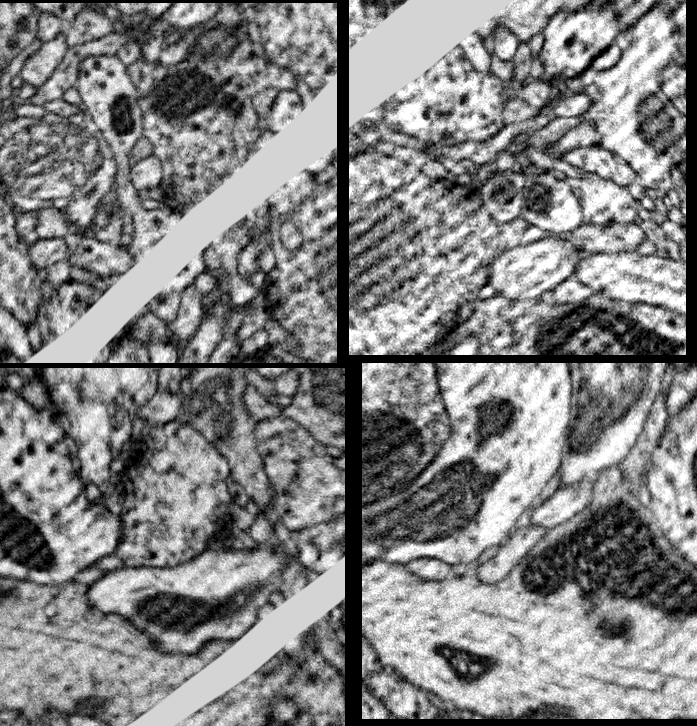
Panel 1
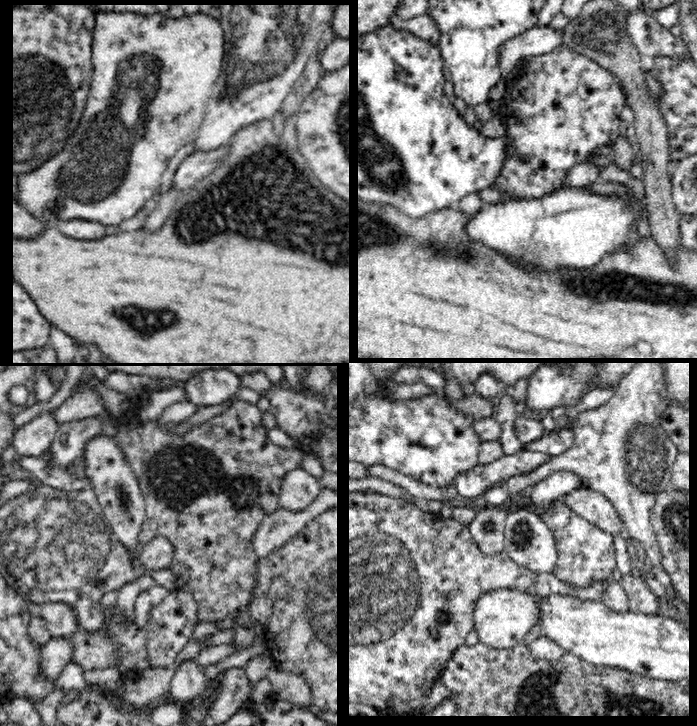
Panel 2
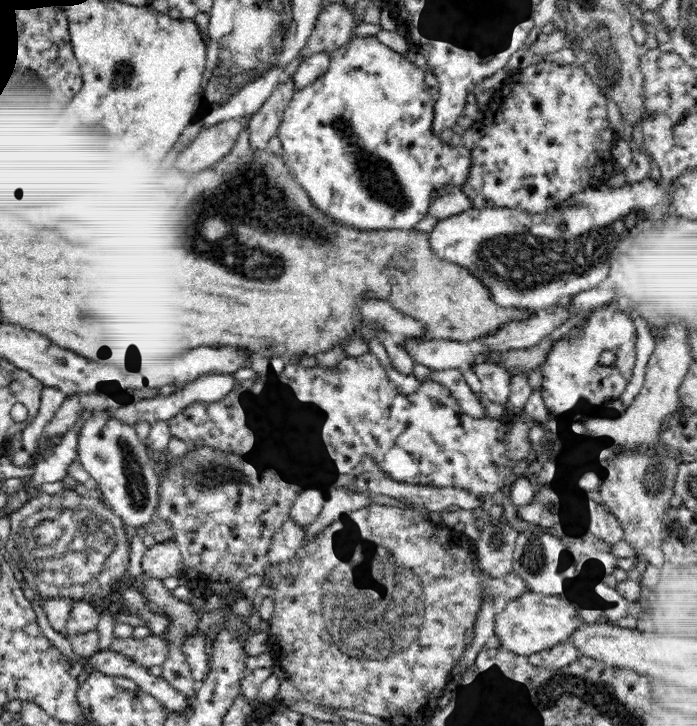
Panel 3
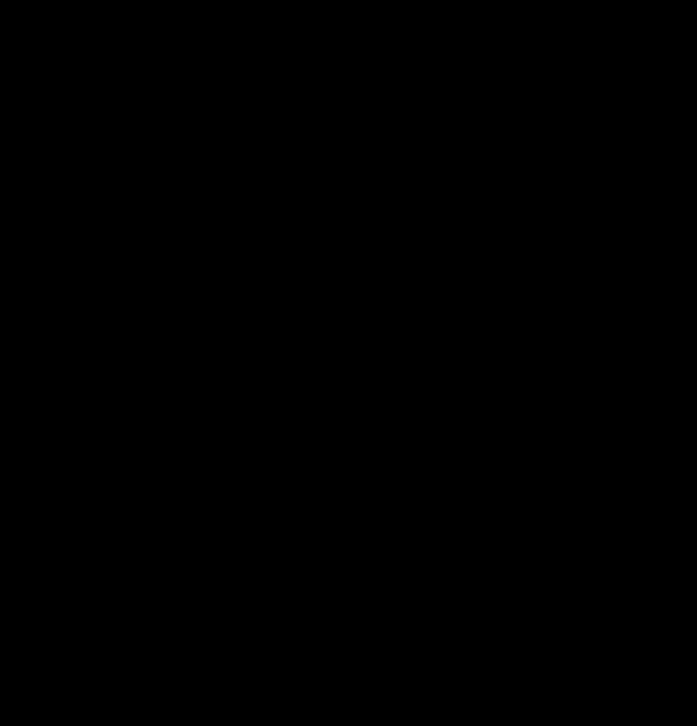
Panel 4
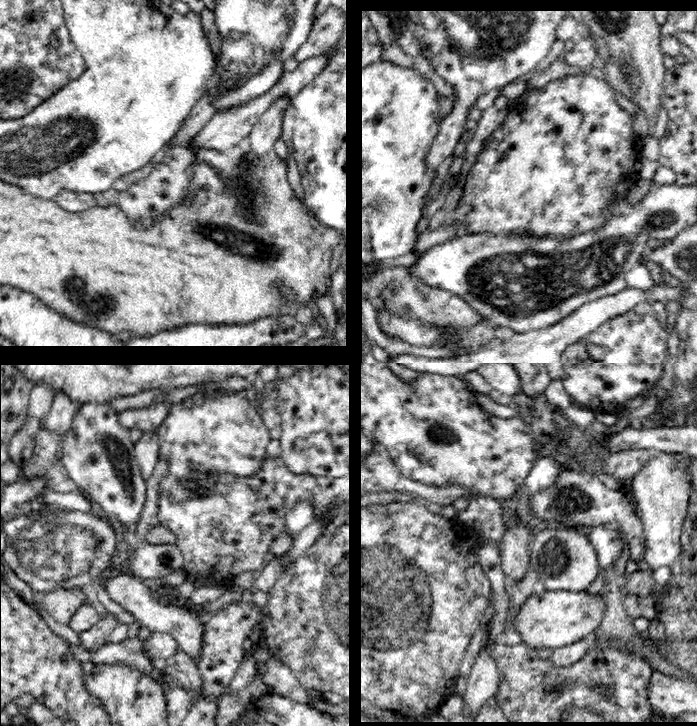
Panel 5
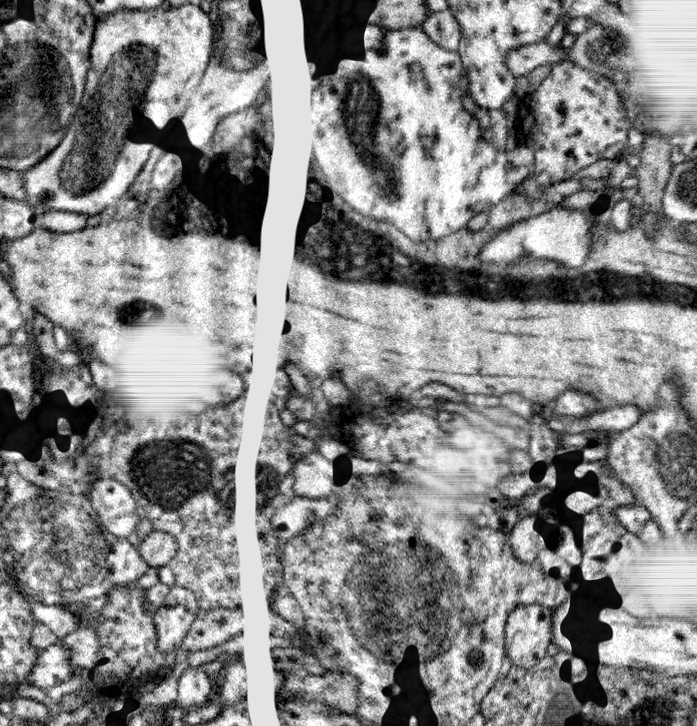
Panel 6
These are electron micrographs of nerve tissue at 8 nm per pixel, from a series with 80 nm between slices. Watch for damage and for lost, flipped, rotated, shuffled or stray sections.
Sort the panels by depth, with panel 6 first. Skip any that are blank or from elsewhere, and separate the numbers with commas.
6, 2, 1, 3, 5

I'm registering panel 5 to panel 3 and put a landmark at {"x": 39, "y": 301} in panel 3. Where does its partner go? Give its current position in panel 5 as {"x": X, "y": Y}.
{"x": 37, "y": 259}

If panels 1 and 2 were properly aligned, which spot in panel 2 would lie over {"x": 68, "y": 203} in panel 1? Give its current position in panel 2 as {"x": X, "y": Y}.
{"x": 79, "y": 596}

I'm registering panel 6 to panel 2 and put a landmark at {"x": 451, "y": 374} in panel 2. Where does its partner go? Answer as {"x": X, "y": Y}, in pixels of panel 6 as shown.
{"x": 476, "y": 387}

